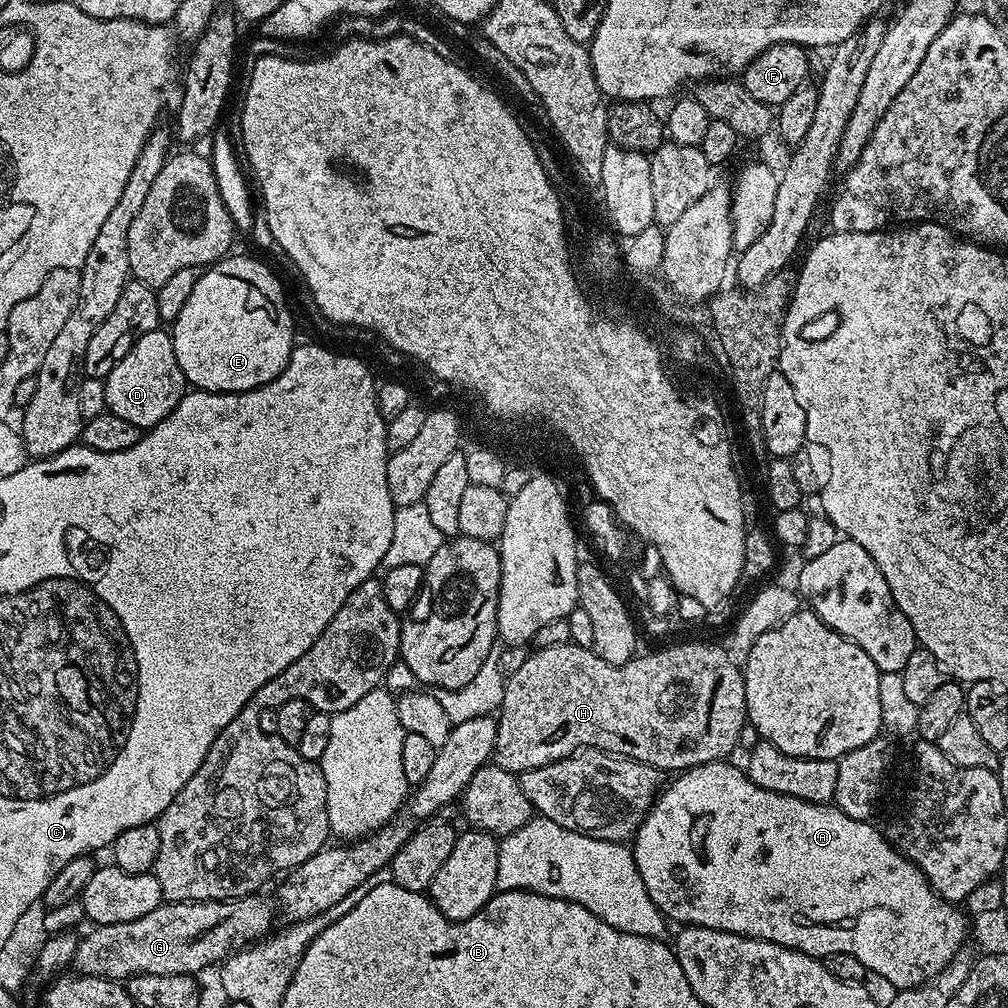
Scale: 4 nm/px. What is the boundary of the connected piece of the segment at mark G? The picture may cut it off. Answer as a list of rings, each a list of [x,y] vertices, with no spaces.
[[[263,895],[243,896],[241,900],[211,900],[210,902],[194,902],[193,904],[173,904],[165,902],[159,904],[150,914],[142,914],[142,918],[134,918],[134,922],[118,922],[117,924],[102,924],[93,927],[93,932],[83,933],[80,945],[76,951],[74,968],[81,976],[104,976],[107,980],[127,981],[133,976],[142,976],[144,974],[200,974],[203,968],[219,965],[228,959],[234,950],[243,949],[261,938],[267,937],[270,930],[268,927],[272,924],[272,908],[263,900]]]

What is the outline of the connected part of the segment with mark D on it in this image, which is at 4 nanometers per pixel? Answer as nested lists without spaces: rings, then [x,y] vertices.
[[[164,330],[142,334],[142,338],[138,338],[138,342],[134,342],[134,346],[130,346],[127,354],[117,362],[114,370],[110,370],[104,380],[104,389],[107,411],[118,414],[118,418],[126,418],[126,422],[134,422],[134,426],[142,430],[162,422],[162,418],[169,416],[186,395],[186,381],[174,354],[171,335]]]

